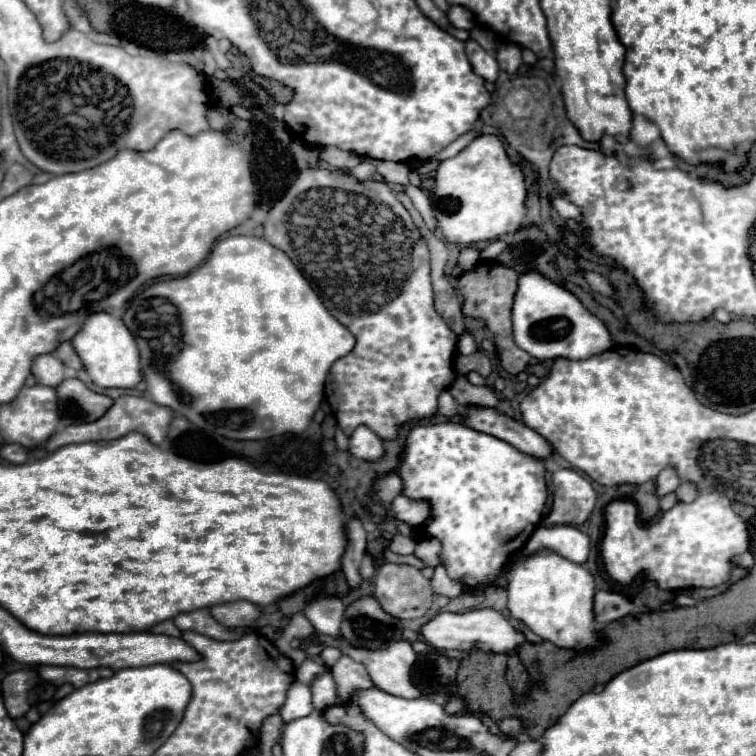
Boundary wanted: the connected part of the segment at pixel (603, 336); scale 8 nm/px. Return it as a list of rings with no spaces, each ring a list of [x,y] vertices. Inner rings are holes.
[[[539,272],[519,276],[519,288],[513,304],[513,340],[537,360],[585,360],[611,348],[611,336],[605,324],[593,316],[569,290],[553,284]]]

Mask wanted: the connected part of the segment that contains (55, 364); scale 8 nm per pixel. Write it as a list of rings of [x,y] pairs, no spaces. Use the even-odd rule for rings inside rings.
[[[55,354],[35,356],[31,372],[37,378],[37,384],[43,386],[59,386],[65,380],[65,366],[59,358],[55,358]]]

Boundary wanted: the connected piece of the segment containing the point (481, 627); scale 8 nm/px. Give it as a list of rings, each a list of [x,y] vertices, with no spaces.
[[[471,610],[465,614],[451,614],[441,612],[437,618],[421,626],[421,632],[427,642],[431,642],[433,648],[443,650],[459,650],[459,652],[471,652],[473,648],[479,652],[491,652],[491,654],[505,654],[513,656],[517,654],[517,648],[527,642],[527,636],[513,628],[513,624],[497,610]]]

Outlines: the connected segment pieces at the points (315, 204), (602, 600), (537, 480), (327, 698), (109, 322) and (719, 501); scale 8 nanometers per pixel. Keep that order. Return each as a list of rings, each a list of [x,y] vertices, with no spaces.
[[[305,168],[301,170],[293,184],[289,186],[289,190],[283,194],[281,200],[275,202],[275,206],[269,210],[267,222],[265,222],[265,238],[267,242],[271,242],[275,248],[283,250],[293,264],[303,272],[303,276],[307,278],[307,282],[311,284],[311,288],[317,292],[317,296],[323,300],[323,304],[327,306],[327,310],[355,336],[357,344],[355,348],[339,358],[327,376],[327,384],[325,384],[325,396],[327,402],[341,426],[341,430],[349,436],[357,426],[365,424],[369,426],[377,436],[393,440],[397,436],[397,430],[403,422],[411,420],[411,418],[431,418],[437,412],[437,396],[441,390],[445,390],[449,386],[449,382],[453,380],[453,360],[455,360],[455,344],[457,344],[457,336],[455,332],[451,332],[451,328],[447,328],[447,324],[443,322],[443,318],[435,312],[433,308],[433,290],[431,290],[431,278],[429,278],[429,250],[425,240],[421,238],[419,230],[415,228],[411,214],[407,212],[407,208],[397,200],[397,196],[393,194],[393,190],[387,186],[387,182],[381,180],[359,180],[343,170],[327,170],[327,168]]]
[[[597,590],[595,598],[593,598],[593,614],[595,614],[595,622],[607,624],[613,620],[619,620],[623,616],[627,616],[631,612],[631,602],[619,594],[619,592],[603,592]]]
[[[447,420],[439,424],[413,426],[407,434],[405,448],[399,454],[399,466],[393,472],[403,480],[403,496],[429,502],[431,516],[419,524],[417,534],[425,538],[437,538],[441,542],[441,564],[445,566],[449,578],[463,584],[465,588],[477,588],[495,582],[511,556],[523,550],[543,518],[547,502],[543,460],[523,454],[505,440],[477,432],[459,422]]]
[[[327,668],[323,674],[315,676],[309,684],[311,688],[311,694],[313,694],[313,706],[317,710],[325,710],[329,708],[331,704],[337,704],[339,702],[339,694],[337,694],[337,684],[331,676],[331,670]]]
[[[97,312],[87,316],[83,328],[73,336],[73,348],[79,354],[83,368],[89,378],[101,388],[135,388],[141,380],[141,364],[139,364],[139,348],[135,344],[133,334],[127,330],[121,318],[111,316],[107,312]]]
[[[723,492],[701,494],[691,504],[677,502],[659,518],[641,522],[633,500],[611,500],[605,506],[601,558],[611,580],[631,584],[641,572],[663,590],[715,588],[729,580],[733,558],[749,550],[749,530]]]

